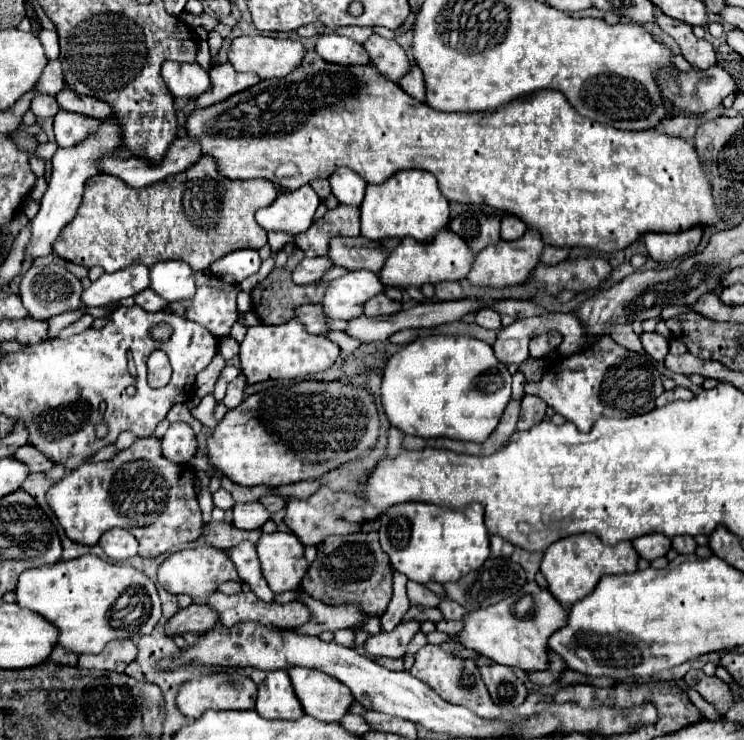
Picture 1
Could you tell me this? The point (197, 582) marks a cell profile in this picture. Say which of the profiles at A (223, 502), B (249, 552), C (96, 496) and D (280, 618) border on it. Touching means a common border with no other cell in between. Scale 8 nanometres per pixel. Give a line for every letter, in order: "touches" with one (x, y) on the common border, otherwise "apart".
A: apart
B: touches (233, 565)
C: touches (177, 547)
D: touches (209, 594)

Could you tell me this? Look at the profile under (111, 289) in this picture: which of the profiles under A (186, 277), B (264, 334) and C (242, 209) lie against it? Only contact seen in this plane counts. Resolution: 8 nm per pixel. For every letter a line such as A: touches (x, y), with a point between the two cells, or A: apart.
A: touches (149, 277)
B: apart
C: touches (127, 266)

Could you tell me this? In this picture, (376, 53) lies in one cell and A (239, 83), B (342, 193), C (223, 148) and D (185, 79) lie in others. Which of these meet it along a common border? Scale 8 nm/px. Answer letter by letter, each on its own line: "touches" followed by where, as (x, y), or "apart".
A: apart
B: apart
C: touches (383, 73)
D: apart

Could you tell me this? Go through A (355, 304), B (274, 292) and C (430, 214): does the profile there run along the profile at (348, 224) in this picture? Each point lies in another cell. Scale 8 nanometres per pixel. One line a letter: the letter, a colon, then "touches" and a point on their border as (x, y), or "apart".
A: apart
B: touches (301, 251)
C: touches (359, 220)

